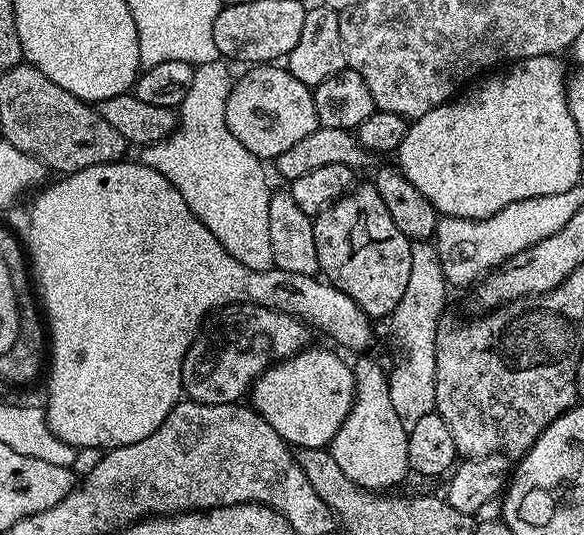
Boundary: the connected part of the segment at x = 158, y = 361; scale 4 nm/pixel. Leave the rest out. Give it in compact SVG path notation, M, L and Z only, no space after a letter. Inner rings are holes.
M122 159L112 161L106 165L87 167L78 173L71 173L57 179L50 189L42 188L37 198L33 201L33 210L29 213L29 245L27 241L27 253L31 258L31 273L35 278L36 288L39 290L39 301L43 306L44 316L47 318L47 333L51 338L51 356L47 361L49 373L49 402L44 402L45 418L63 439L63 443L73 446L78 451L84 449L97 449L96 451L108 451L118 449L127 443L139 443L139 439L147 439L177 402L182 400L181 372L183 371L183 359L191 347L191 343L198 340L201 324L205 321L205 313L220 311L227 305L262 305L268 309L274 309L280 313L286 313L292 317L298 317L309 326L310 330L326 333L333 341L338 341L345 349L365 349L373 341L373 329L371 318L361 310L351 299L351 295L343 295L334 285L312 273L300 273L299 271L287 271L286 269L264 269L255 271L243 267L239 259L227 255L223 243L199 223L199 219L187 207L187 199L175 191L175 187L159 171L141 164L140 160Z

